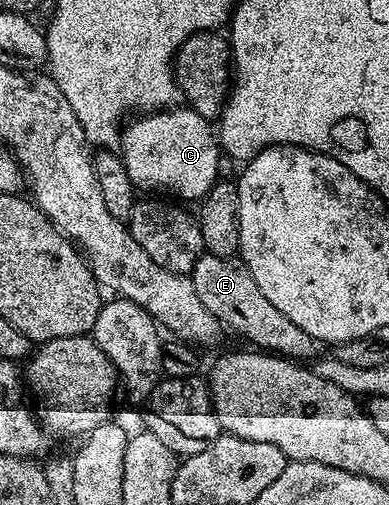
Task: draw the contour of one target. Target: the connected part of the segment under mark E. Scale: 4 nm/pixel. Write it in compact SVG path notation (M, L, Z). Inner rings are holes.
M205 252L198 264L194 264L190 277L202 304L210 308L210 312L221 324L227 329L229 326L234 333L241 334L253 347L293 360L312 360L317 357L316 339L302 332L302 328L298 328L294 320L286 320L286 316L282 316L282 312L278 312L278 308L274 308L274 304L266 300L266 295L258 289L254 276L250 276L246 264L239 257L224 257Z

